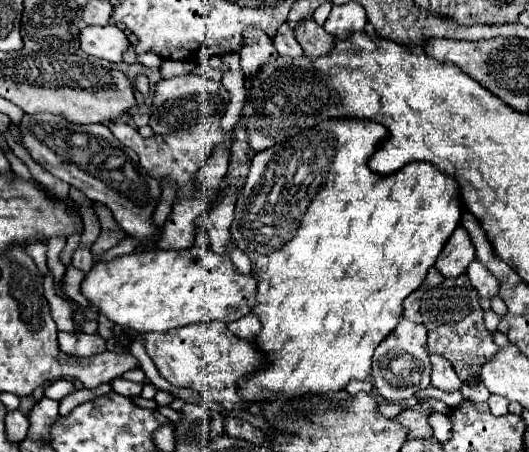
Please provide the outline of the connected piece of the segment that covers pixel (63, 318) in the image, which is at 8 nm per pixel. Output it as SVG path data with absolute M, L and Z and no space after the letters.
M48 273L46 279L44 279L44 291L46 291L46 299L50 303L50 309L52 309L52 317L56 319L56 325L60 331L66 331L66 333L76 333L74 329L74 323L70 319L72 315L72 307L60 297L56 295L54 291L54 281L52 281L52 275Z

